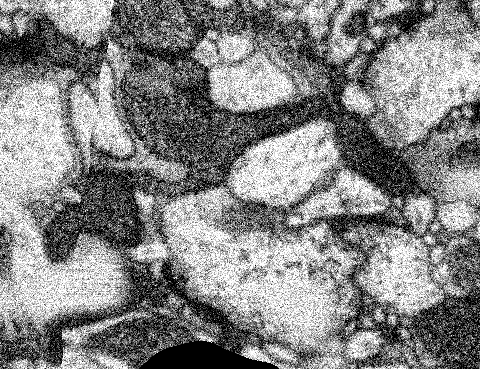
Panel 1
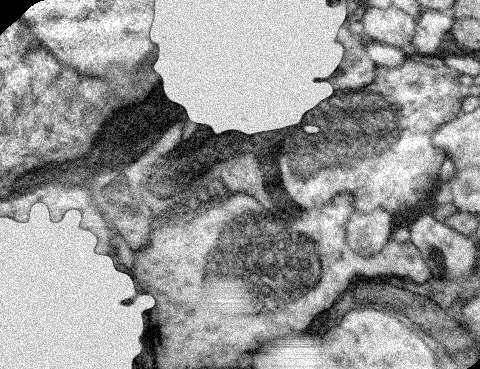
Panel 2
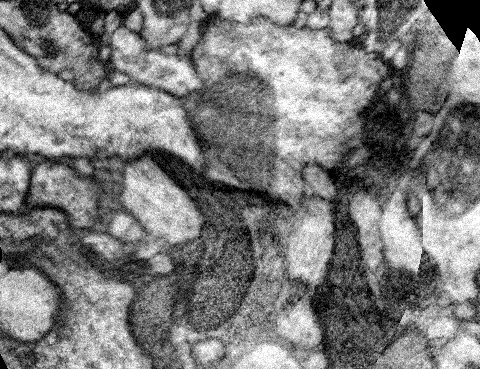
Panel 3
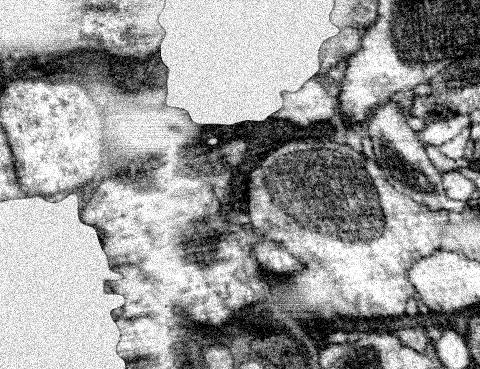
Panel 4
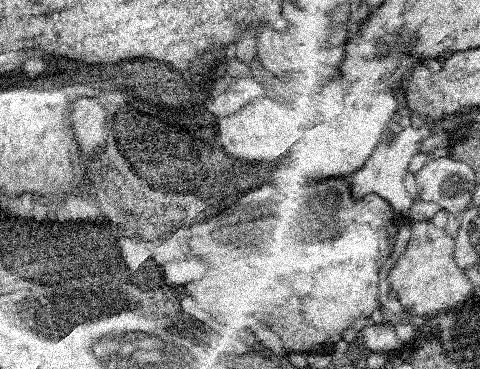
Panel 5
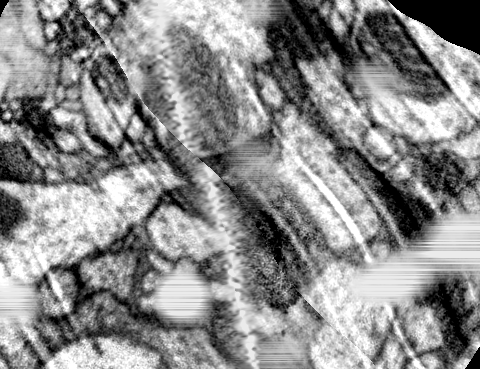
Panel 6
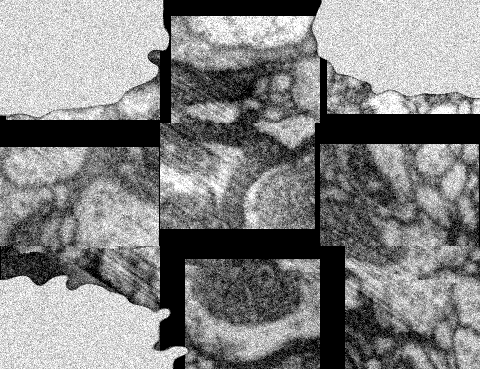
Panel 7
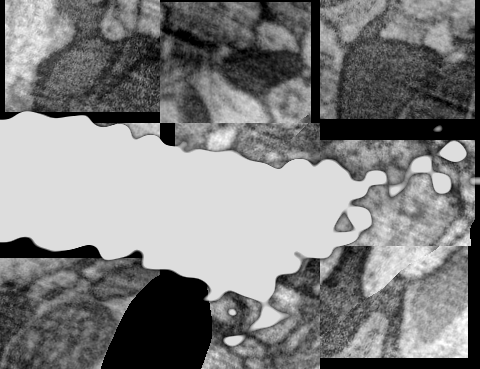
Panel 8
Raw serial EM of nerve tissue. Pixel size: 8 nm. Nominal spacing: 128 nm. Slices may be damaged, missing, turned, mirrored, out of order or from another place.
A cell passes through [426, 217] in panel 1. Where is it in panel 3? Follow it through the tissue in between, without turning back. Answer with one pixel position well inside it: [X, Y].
[162, 0]

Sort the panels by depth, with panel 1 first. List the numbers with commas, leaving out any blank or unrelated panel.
1, 8, 5, 3, 6, 4, 7, 2

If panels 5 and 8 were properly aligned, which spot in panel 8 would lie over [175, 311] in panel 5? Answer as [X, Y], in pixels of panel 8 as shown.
[12, 301]

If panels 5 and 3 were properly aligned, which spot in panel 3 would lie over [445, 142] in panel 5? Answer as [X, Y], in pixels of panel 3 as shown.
[128, 30]

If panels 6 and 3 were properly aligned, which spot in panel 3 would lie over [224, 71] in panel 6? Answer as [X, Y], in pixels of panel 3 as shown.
[270, 120]

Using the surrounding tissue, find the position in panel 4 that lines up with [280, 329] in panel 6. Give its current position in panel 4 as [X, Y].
[128, 100]

